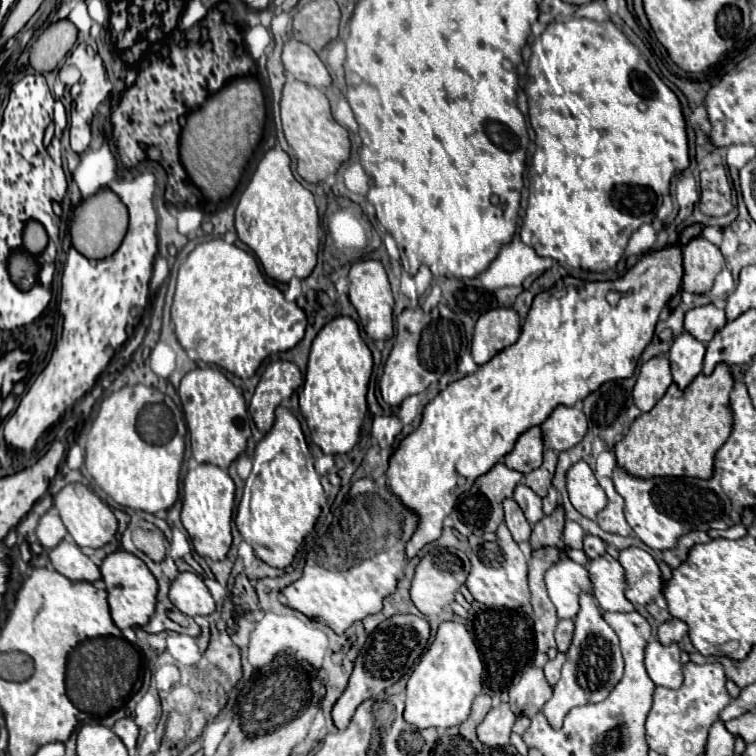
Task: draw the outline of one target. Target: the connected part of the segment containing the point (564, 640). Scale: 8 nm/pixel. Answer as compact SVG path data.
M559 620L557 630L555 630L555 640L557 640L557 650L567 652L573 636L573 620Z

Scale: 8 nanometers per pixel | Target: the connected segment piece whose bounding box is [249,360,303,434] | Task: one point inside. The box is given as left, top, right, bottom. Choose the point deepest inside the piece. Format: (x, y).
(280, 379)

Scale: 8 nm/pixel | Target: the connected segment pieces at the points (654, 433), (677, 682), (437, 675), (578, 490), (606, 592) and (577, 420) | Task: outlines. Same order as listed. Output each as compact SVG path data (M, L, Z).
M719 364L711 376L699 374L685 390L679 390L673 383L668 388L667 394L653 406L653 410L641 414L631 424L627 436L615 444L617 464L623 466L629 474L639 478L651 478L651 476L689 476L689 478L701 478L701 480L711 478L713 458L717 450L725 444L733 428L733 412L731 412L733 384L735 380L727 364Z
M655 638L649 640L645 648L645 668L649 678L655 682L655 686L663 688L679 688L683 684L683 672L679 662L679 646L663 646Z
M453 620L439 624L435 640L409 676L405 720L417 728L451 728L463 724L469 716L471 702L481 694L481 678L483 660L471 631Z
M577 462L569 468L567 492L575 510L591 520L595 520L597 512L601 512L607 506L607 496L599 488L593 470L585 462Z
M603 554L587 564L587 572L593 582L593 596L597 598L603 610L609 612L633 610L633 604L625 598L625 588L627 588L625 572L615 558Z
M557 406L541 424L543 446L555 452L565 452L577 446L587 432L587 418L581 406Z

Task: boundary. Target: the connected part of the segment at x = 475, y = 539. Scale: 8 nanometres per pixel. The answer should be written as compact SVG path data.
M501 524L493 534L483 536L471 536L471 572L467 576L467 588L473 594L473 598L485 606L499 606L499 608L521 608L531 610L529 604L529 584L527 584L527 558L517 546L517 542L511 538L505 524Z

